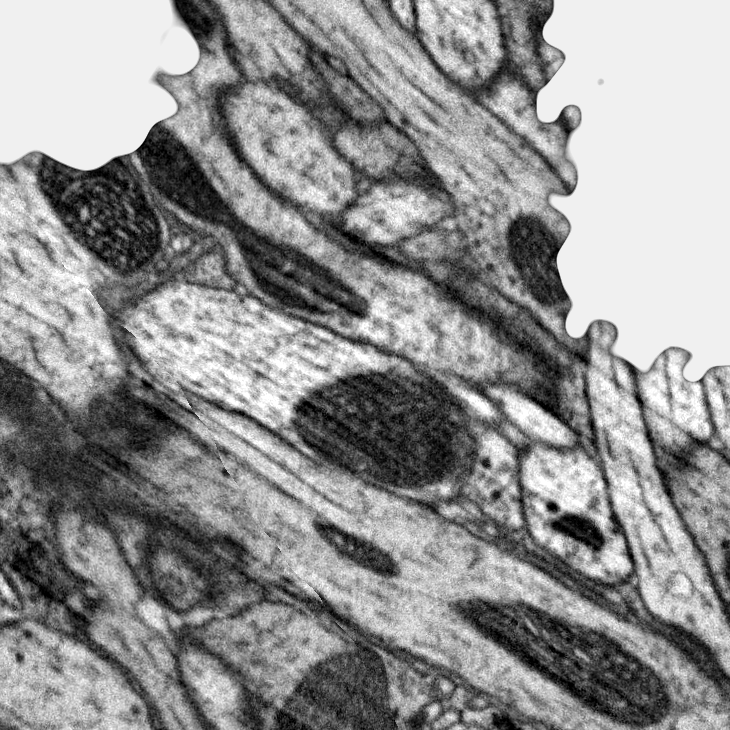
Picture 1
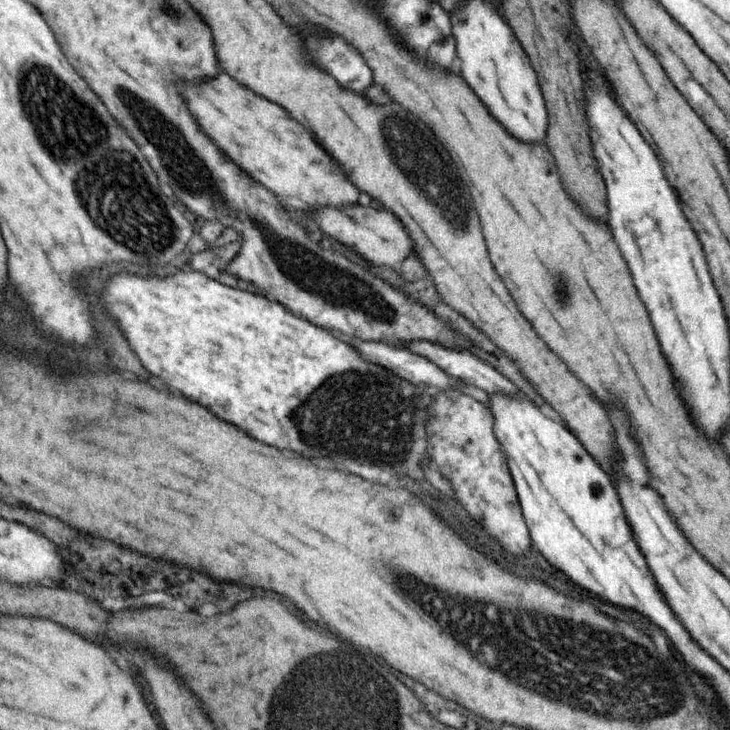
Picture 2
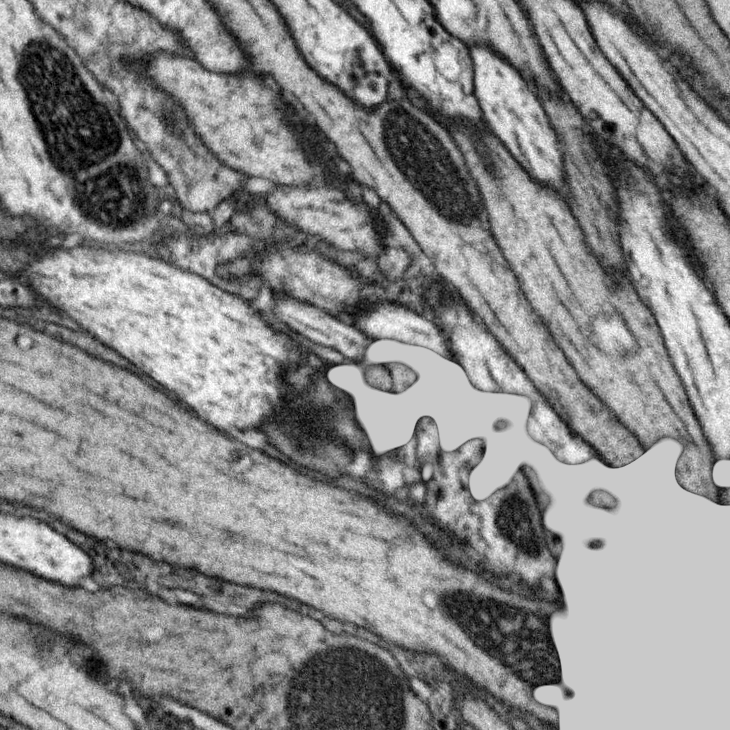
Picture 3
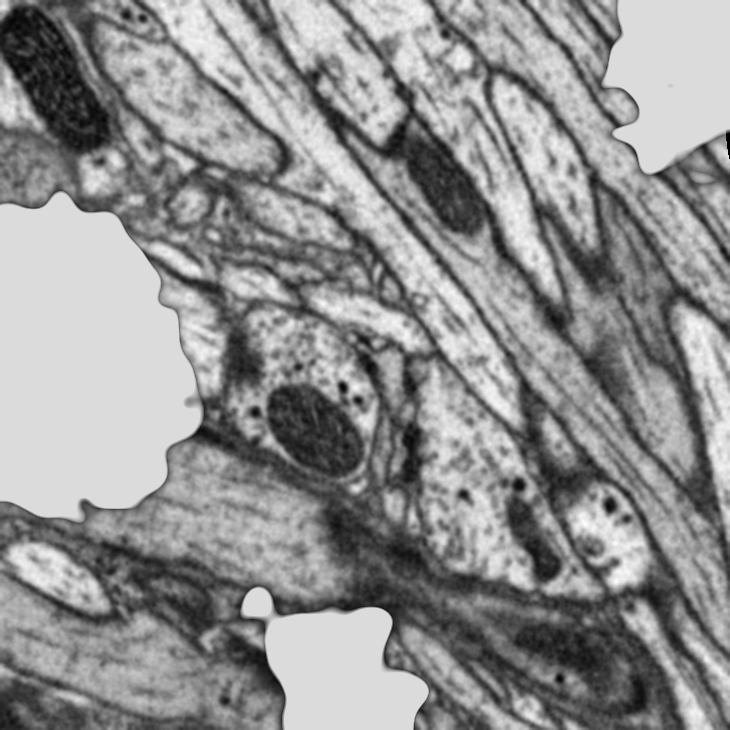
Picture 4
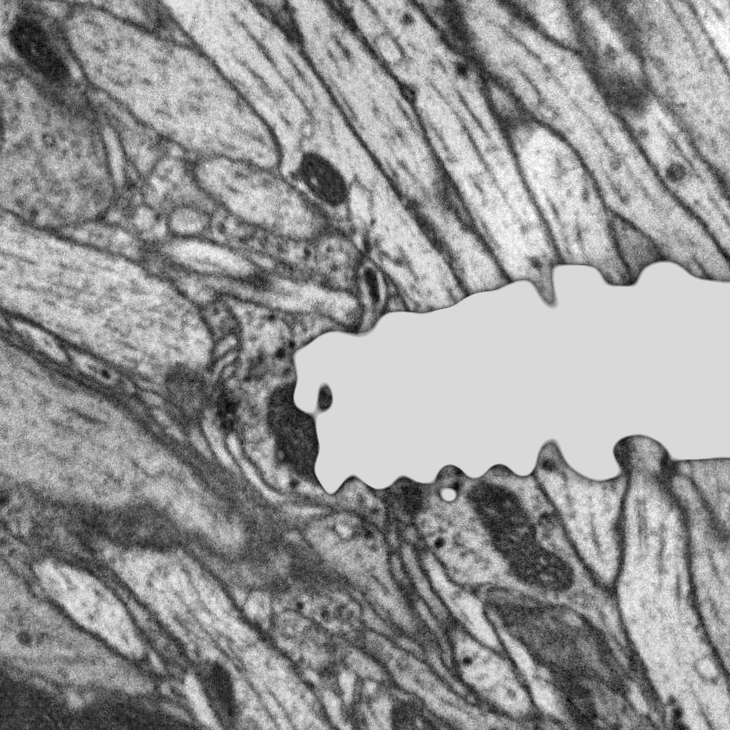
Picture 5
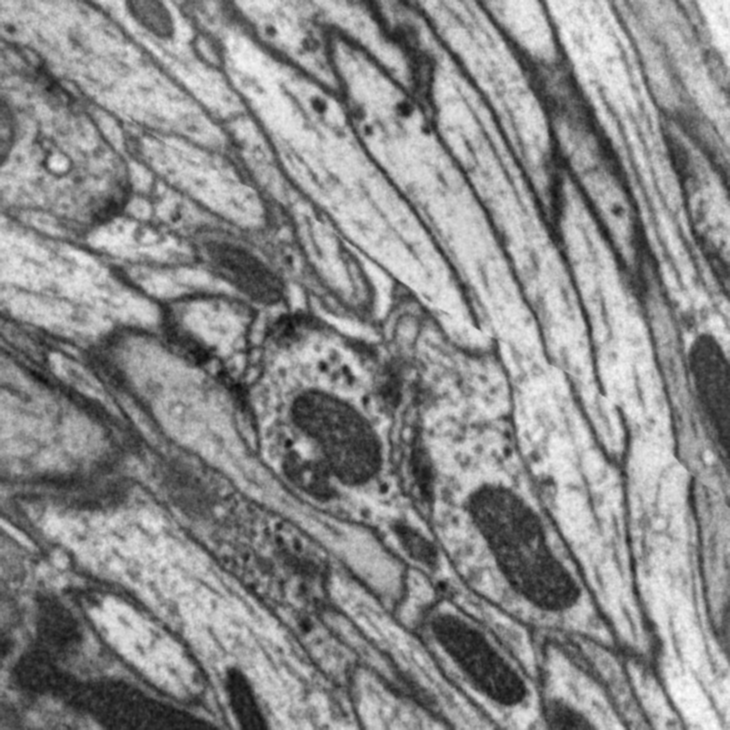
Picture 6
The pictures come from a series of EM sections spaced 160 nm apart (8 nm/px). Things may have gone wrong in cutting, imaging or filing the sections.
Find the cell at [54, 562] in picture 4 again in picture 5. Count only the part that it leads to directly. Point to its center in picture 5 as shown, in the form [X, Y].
[92, 604]

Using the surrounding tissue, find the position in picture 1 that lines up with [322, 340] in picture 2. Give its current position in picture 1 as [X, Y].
[315, 339]

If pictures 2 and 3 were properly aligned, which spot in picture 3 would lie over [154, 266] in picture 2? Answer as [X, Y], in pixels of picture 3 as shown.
[139, 262]

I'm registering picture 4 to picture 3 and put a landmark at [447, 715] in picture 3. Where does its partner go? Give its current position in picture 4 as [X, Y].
[438, 708]

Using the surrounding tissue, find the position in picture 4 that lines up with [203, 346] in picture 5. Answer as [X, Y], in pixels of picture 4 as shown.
[193, 341]

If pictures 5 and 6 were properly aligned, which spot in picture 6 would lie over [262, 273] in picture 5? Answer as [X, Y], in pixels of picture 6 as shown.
[253, 275]

